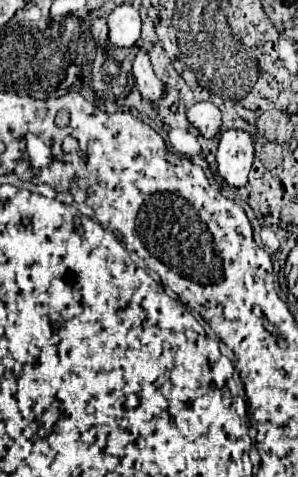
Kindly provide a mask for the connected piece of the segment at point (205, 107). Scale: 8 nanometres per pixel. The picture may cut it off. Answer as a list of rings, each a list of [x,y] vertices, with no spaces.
[[[195,102],[187,110],[187,118],[205,138],[213,138],[219,132],[221,112],[211,102]]]

